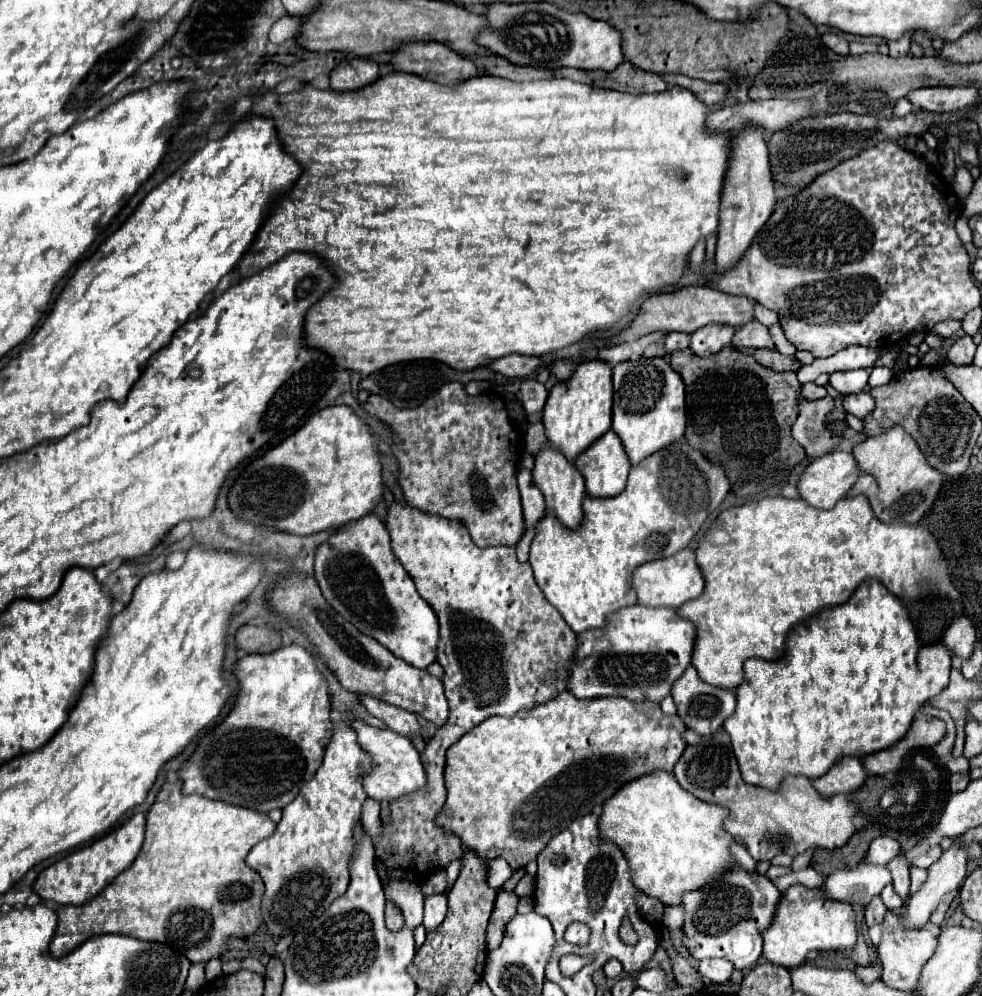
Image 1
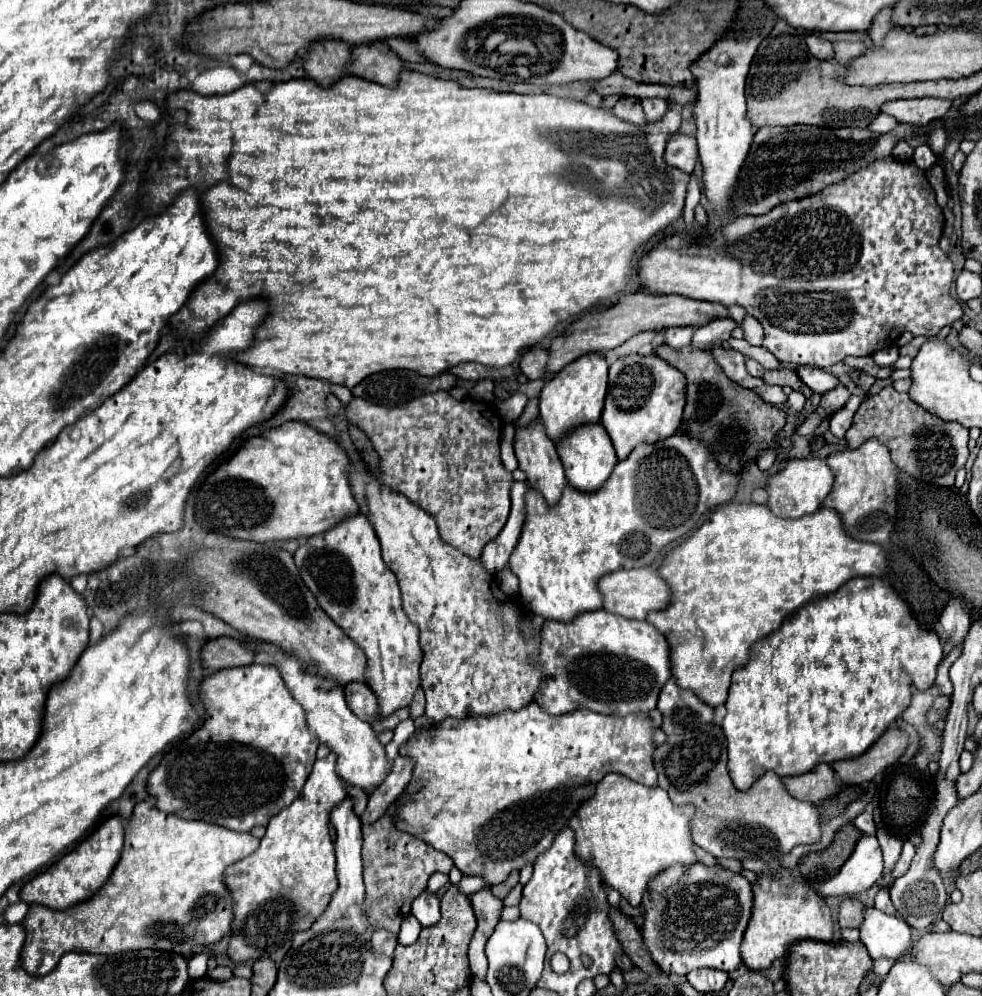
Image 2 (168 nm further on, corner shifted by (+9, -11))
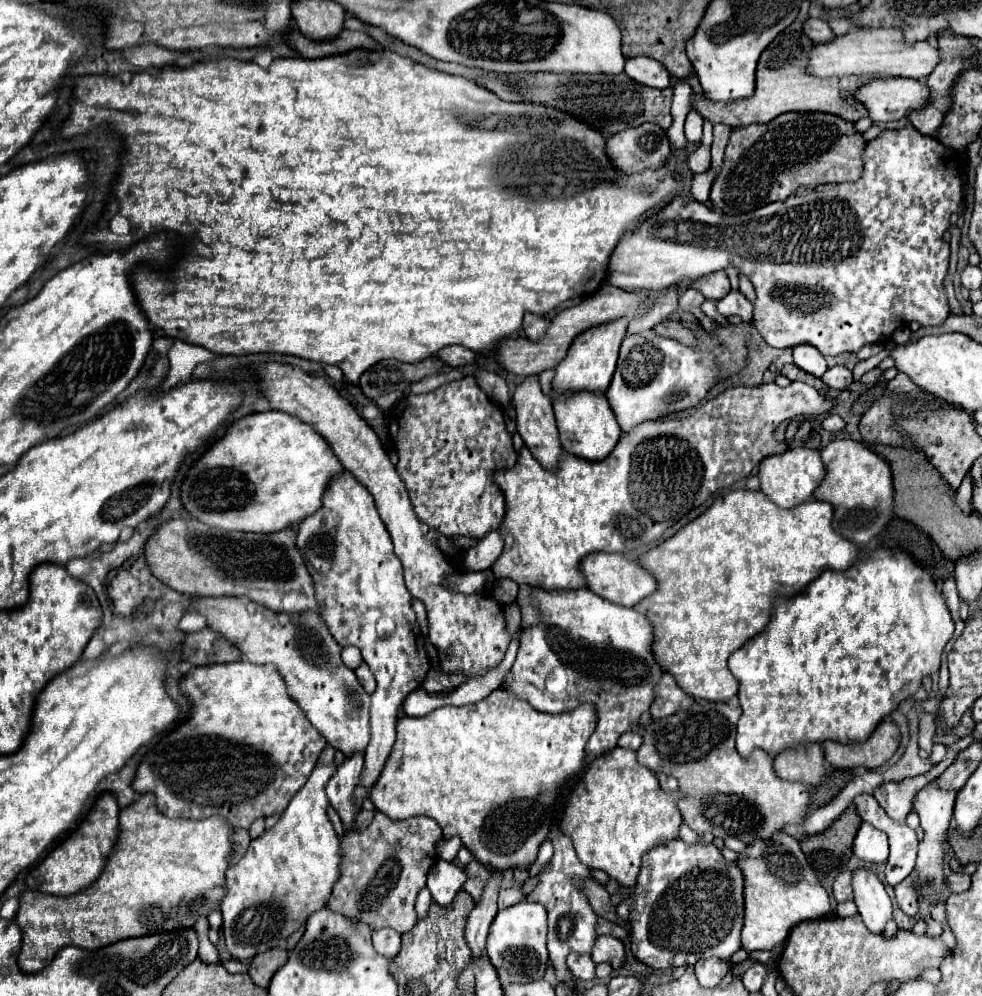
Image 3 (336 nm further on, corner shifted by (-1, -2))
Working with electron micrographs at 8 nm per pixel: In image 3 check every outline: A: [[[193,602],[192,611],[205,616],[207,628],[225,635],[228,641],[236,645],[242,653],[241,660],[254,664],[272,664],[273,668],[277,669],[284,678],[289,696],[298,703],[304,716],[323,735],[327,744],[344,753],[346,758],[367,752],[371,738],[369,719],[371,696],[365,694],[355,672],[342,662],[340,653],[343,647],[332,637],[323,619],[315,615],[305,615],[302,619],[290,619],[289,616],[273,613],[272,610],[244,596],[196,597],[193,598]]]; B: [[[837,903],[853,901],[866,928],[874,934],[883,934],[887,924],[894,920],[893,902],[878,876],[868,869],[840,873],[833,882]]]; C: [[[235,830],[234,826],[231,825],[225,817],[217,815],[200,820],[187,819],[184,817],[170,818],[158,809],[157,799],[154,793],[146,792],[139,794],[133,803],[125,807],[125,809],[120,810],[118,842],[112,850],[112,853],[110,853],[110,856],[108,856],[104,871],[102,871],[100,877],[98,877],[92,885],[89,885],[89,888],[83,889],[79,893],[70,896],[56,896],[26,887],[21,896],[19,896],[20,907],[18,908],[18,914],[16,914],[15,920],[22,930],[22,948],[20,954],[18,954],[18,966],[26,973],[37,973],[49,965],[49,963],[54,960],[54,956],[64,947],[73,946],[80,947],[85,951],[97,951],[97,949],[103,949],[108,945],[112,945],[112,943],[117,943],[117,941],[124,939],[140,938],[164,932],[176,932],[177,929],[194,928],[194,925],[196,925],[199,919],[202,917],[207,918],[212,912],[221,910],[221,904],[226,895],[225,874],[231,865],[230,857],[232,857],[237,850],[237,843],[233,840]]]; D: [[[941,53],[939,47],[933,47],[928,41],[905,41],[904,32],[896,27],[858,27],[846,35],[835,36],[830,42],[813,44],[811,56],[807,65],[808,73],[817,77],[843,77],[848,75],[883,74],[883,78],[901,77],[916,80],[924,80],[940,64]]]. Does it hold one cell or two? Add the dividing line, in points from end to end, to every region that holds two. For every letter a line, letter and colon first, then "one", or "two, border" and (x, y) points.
A: one
B: two, border (853, 872), (851, 874), (853, 901)
C: one
D: one

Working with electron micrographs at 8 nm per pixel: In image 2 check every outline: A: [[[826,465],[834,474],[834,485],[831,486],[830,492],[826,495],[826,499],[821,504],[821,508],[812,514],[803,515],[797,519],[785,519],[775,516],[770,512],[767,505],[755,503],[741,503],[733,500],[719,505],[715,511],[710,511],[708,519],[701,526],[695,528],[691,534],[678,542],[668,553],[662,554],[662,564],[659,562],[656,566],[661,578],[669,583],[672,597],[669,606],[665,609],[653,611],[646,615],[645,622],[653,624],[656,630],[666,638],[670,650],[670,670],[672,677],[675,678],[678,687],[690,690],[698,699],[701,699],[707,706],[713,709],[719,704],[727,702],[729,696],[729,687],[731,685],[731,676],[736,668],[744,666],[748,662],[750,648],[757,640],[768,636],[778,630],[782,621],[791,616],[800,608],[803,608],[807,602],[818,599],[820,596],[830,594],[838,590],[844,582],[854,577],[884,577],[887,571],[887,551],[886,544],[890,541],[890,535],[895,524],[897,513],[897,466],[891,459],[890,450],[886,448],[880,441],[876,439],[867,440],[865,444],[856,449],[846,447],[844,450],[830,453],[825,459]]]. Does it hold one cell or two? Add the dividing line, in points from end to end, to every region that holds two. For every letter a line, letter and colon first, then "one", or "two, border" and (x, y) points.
A: two, border (821, 507), (831, 508), (838, 515), (843, 530), (852, 538), (884, 546)

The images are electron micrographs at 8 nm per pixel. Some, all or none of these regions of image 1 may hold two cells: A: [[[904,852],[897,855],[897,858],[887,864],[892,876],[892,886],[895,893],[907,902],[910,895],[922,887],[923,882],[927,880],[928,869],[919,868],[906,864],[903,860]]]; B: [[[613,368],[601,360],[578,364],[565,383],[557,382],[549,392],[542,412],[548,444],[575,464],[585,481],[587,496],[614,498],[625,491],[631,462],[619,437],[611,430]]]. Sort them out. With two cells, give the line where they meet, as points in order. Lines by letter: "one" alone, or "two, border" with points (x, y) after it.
A: two, border (909, 865), (909, 880), (910, 894)
B: two, border (610, 430), (584, 450), (574, 460), (574, 463)

